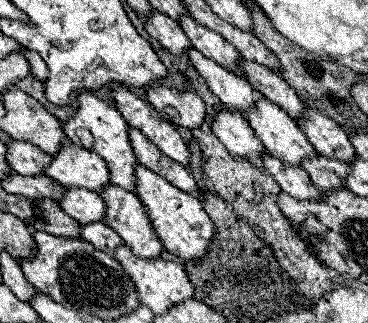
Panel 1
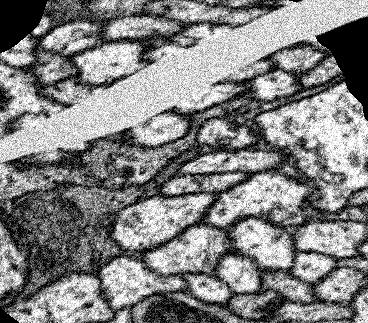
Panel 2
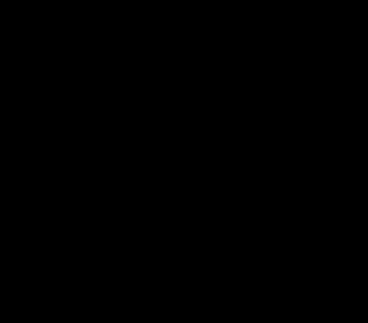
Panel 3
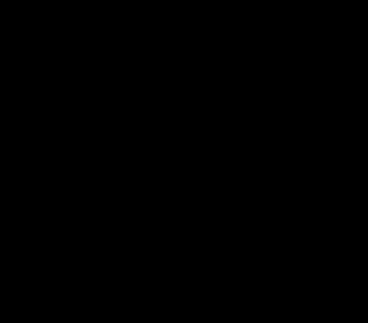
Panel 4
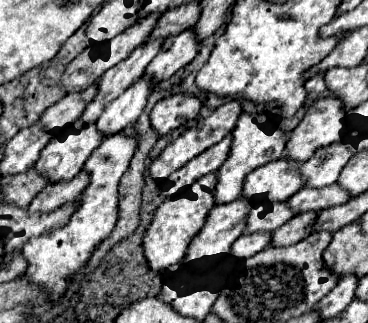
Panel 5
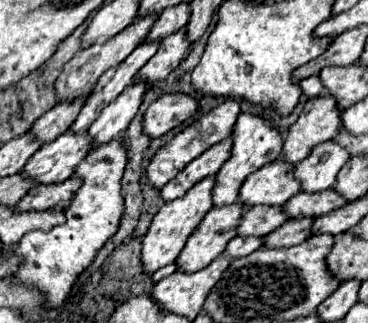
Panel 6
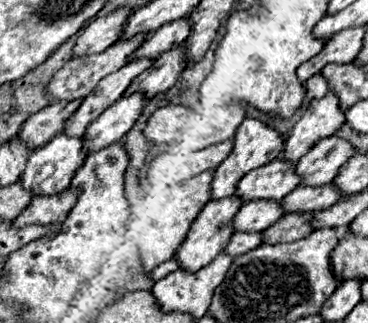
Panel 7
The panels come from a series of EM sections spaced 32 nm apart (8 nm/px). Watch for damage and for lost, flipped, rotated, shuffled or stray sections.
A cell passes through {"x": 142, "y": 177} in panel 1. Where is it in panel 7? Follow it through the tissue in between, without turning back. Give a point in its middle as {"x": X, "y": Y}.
{"x": 171, "y": 218}

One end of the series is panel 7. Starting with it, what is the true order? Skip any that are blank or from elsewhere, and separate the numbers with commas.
7, 6, 5, 2, 1

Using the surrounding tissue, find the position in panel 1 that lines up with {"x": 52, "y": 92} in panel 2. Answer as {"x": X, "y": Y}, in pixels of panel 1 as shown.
{"x": 314, "y": 195}

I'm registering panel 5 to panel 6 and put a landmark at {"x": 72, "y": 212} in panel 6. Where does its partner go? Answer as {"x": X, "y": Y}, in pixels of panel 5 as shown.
{"x": 75, "y": 215}

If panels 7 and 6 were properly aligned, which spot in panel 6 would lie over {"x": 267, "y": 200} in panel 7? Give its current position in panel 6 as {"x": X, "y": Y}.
{"x": 265, "y": 209}

